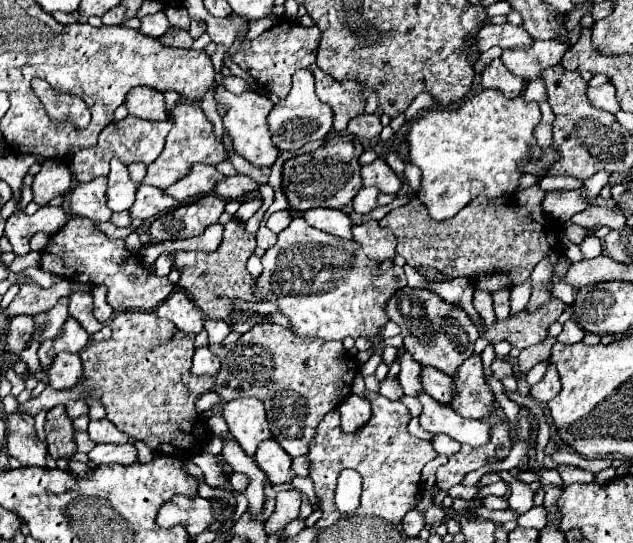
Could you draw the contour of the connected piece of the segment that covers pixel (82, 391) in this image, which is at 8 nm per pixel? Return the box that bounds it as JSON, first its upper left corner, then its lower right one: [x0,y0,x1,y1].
[19,309,213,459]

